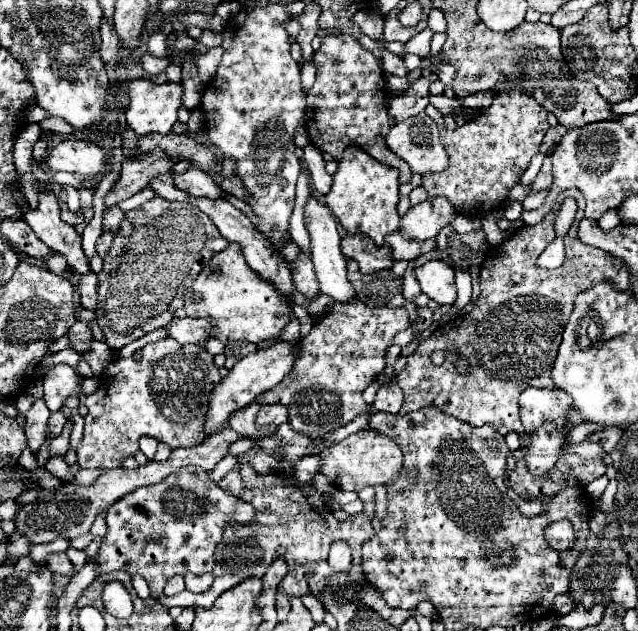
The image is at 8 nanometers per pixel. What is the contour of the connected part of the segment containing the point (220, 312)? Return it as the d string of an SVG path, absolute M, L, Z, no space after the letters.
M229 243L229 247L217 253L197 275L189 291L185 293L185 313L189 317L209 319L211 337L217 337L221 343L231 341L249 341L261 343L281 335L285 325L293 319L293 305L285 303L277 291L273 291L273 283L265 283L241 255L241 245Z

